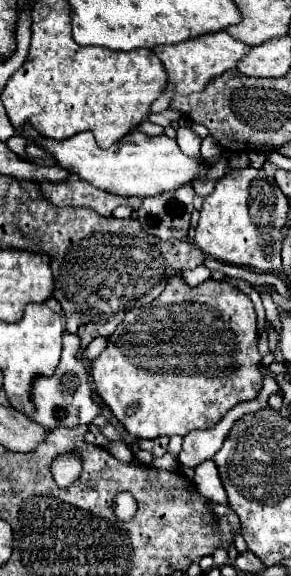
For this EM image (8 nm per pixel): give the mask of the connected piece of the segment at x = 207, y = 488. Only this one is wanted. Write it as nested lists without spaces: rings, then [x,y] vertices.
[[[204,461],[200,463],[196,469],[194,469],[194,485],[196,489],[206,497],[210,499],[212,503],[220,503],[220,505],[226,505],[228,499],[226,499],[226,491],[222,487],[222,481],[218,477],[218,469],[216,469],[216,463],[214,461]]]

